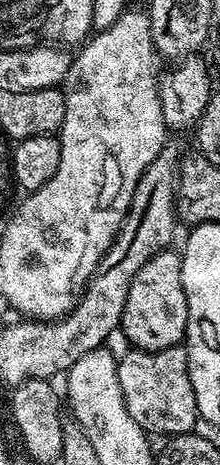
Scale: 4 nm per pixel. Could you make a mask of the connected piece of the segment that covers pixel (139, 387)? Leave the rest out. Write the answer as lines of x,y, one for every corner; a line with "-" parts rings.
187,346
161,351
128,349
118,359
118,385
122,385
122,397
130,417
134,417
134,421
138,421
140,428
147,431
149,436
186,435
198,423
194,385
188,372

